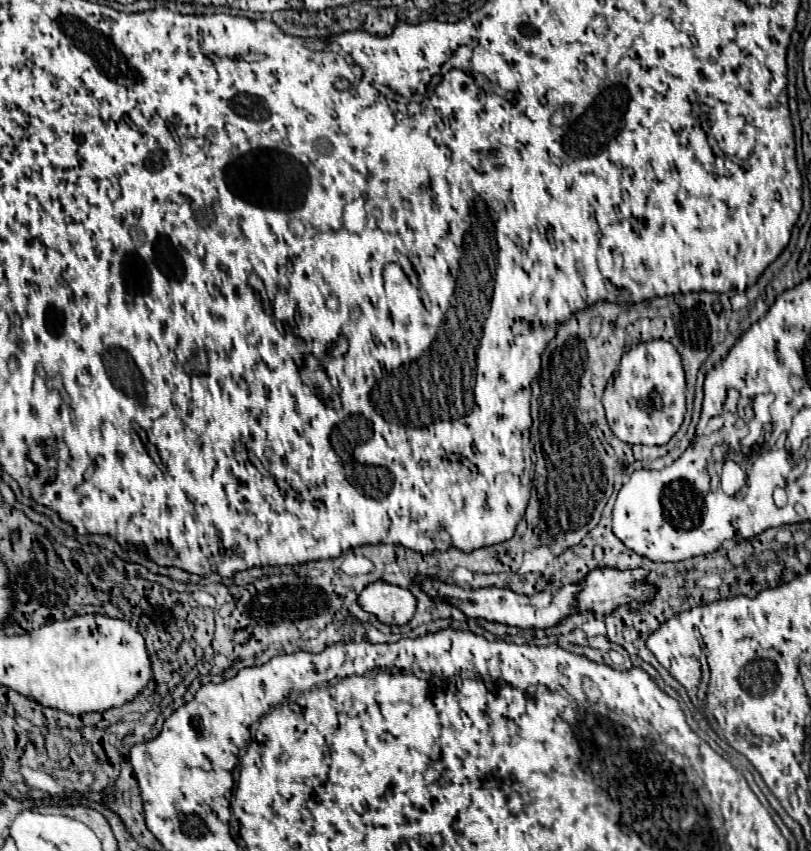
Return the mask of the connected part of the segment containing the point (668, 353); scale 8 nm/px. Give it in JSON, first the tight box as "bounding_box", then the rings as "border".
{"bounding_box":[604,339,686,445],"border":[[[656,339],[638,343],[628,353],[622,355],[622,361],[614,373],[614,381],[604,391],[604,409],[606,419],[614,435],[626,443],[640,445],[664,445],[668,443],[682,425],[686,411],[684,397],[686,381],[684,367],[678,351],[672,343]]]}

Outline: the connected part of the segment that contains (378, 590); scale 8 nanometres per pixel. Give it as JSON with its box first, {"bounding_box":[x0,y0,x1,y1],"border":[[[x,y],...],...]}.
{"bounding_box":[358,581,416,625],"border":[[[384,581],[370,583],[358,597],[364,611],[374,613],[382,623],[406,625],[416,611],[416,597],[412,591]]]}

